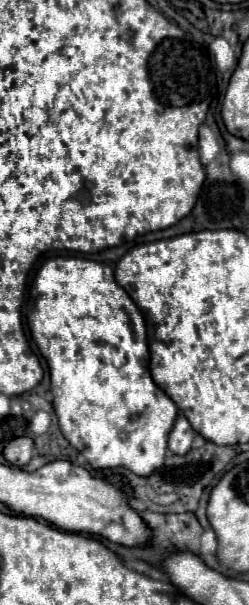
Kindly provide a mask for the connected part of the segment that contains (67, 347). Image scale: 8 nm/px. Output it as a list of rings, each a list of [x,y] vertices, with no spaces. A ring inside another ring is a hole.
[[[75,256],[48,259],[40,267],[34,285],[38,297],[26,319],[50,369],[50,391],[54,395],[52,405],[62,435],[94,469],[124,467],[136,475],[150,475],[154,469],[160,469],[178,407],[150,377],[146,323],[136,303],[116,283],[114,271],[108,265]]]

